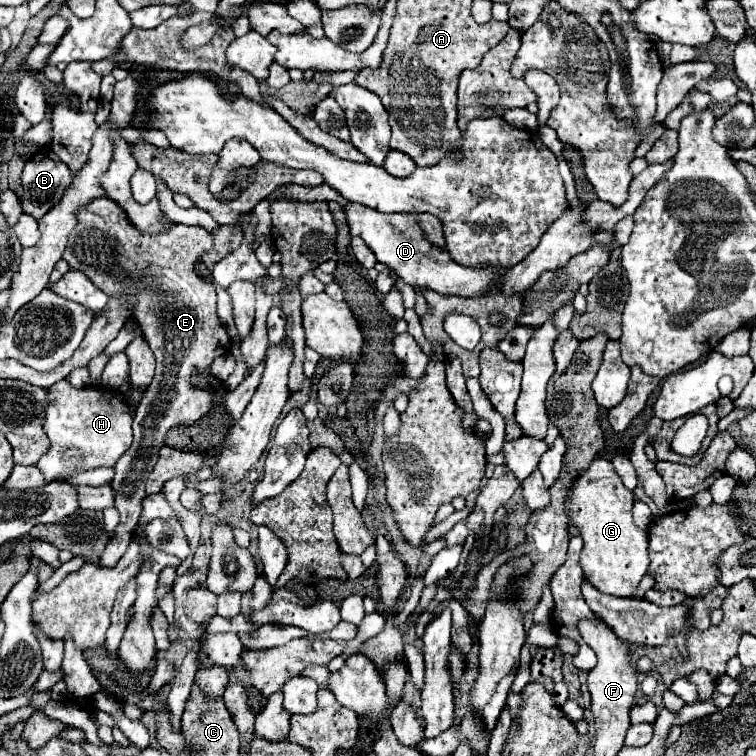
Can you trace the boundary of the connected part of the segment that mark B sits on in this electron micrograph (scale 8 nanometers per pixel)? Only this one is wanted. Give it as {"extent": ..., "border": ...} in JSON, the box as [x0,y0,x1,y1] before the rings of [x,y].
{"extent":[22,149,70,219],"border":[[[40,149],[36,151],[22,171],[22,209],[24,213],[32,215],[34,219],[42,219],[50,207],[62,199],[66,185],[70,185],[70,169],[62,163],[52,159],[50,151]]]}

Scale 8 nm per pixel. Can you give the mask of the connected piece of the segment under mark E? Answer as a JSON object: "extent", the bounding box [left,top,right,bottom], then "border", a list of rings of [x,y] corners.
{"extent":[62,197,230,567],"border":[[[106,197],[94,199],[94,201],[90,201],[90,205],[84,205],[82,209],[78,209],[78,225],[74,227],[74,233],[70,233],[70,237],[68,237],[66,251],[64,251],[62,259],[72,269],[82,271],[108,297],[126,297],[126,295],[138,297],[138,305],[134,307],[134,319],[142,327],[144,337],[156,357],[154,379],[148,385],[144,399],[136,407],[134,425],[132,425],[134,427],[134,443],[120,457],[120,461],[114,467],[116,475],[114,475],[114,481],[110,483],[110,487],[114,489],[114,499],[116,499],[114,507],[120,511],[120,523],[114,531],[114,539],[110,541],[110,545],[106,545],[106,549],[100,557],[100,567],[114,567],[122,559],[122,555],[126,553],[126,549],[134,537],[134,529],[136,529],[136,523],[138,523],[138,517],[142,511],[142,499],[146,497],[144,483],[158,461],[158,451],[166,445],[166,433],[172,427],[194,425],[200,417],[204,417],[212,411],[211,390],[196,389],[190,382],[194,371],[204,373],[216,357],[228,355],[228,351],[230,351],[230,345],[228,345],[230,337],[226,335],[224,327],[220,325],[220,321],[216,317],[216,291],[214,291],[212,283],[204,283],[194,273],[194,263],[198,261],[198,257],[202,253],[212,249],[212,239],[214,239],[214,233],[206,231],[200,225],[194,225],[194,227],[172,225],[166,233],[156,233],[156,235],[140,233],[134,229],[132,223],[128,223],[124,211],[114,201],[108,201]]]}

